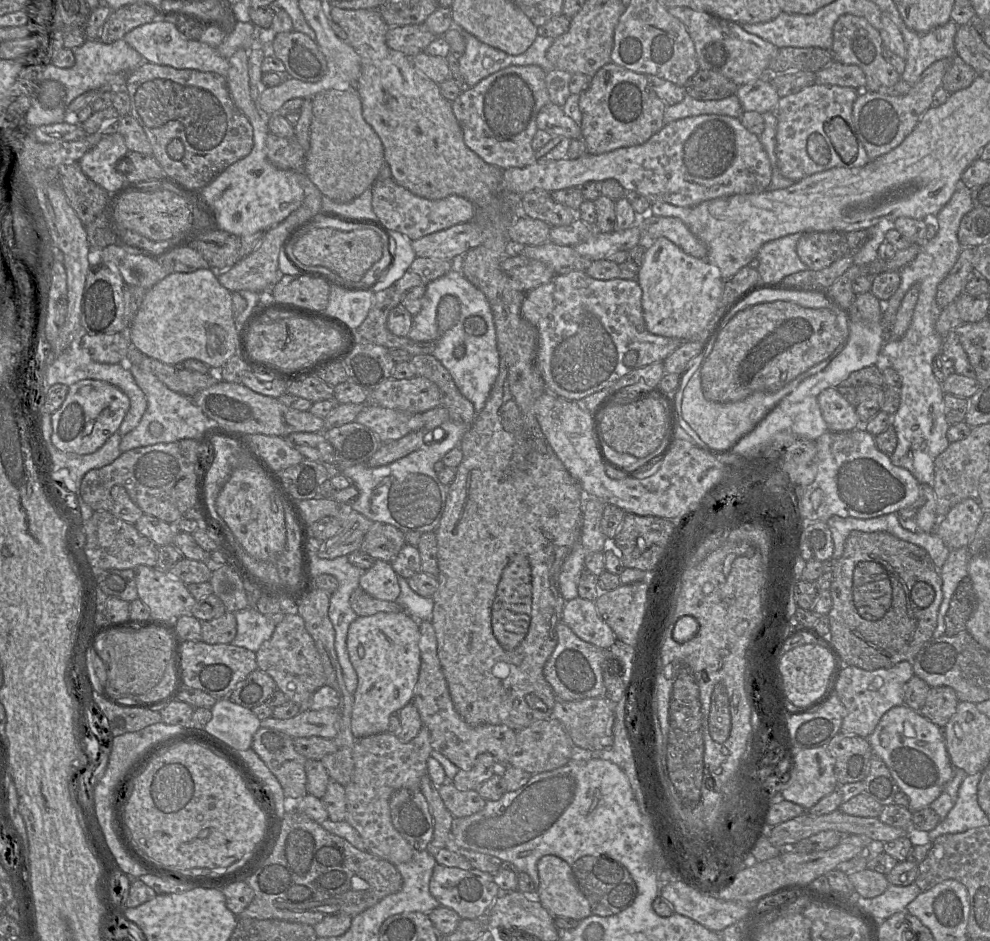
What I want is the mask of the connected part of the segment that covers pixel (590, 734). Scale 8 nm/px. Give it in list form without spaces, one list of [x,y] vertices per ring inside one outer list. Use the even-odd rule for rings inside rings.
[[[605,696],[577,701],[556,699],[552,718],[563,725],[577,750],[604,750],[614,741],[614,704]]]

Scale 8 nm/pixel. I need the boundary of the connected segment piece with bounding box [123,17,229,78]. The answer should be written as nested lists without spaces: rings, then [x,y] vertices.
[[[164,17],[136,27],[128,32],[123,39],[143,56],[144,61],[153,64],[170,66],[175,69],[213,72],[225,76],[225,78],[229,69],[229,60],[223,58],[217,52],[217,48],[213,48],[199,40],[187,39],[180,33],[175,24],[164,20]]]

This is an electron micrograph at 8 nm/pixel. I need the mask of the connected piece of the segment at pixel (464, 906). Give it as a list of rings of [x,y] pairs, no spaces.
[[[437,865],[434,867],[429,890],[440,906],[454,910],[461,919],[477,919],[486,916],[494,901],[501,893],[493,875],[477,869],[462,870],[457,867]]]

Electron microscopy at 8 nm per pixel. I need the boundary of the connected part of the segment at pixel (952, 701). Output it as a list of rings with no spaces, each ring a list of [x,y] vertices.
[[[932,687],[919,712],[940,728],[944,728],[959,704],[951,687]]]

